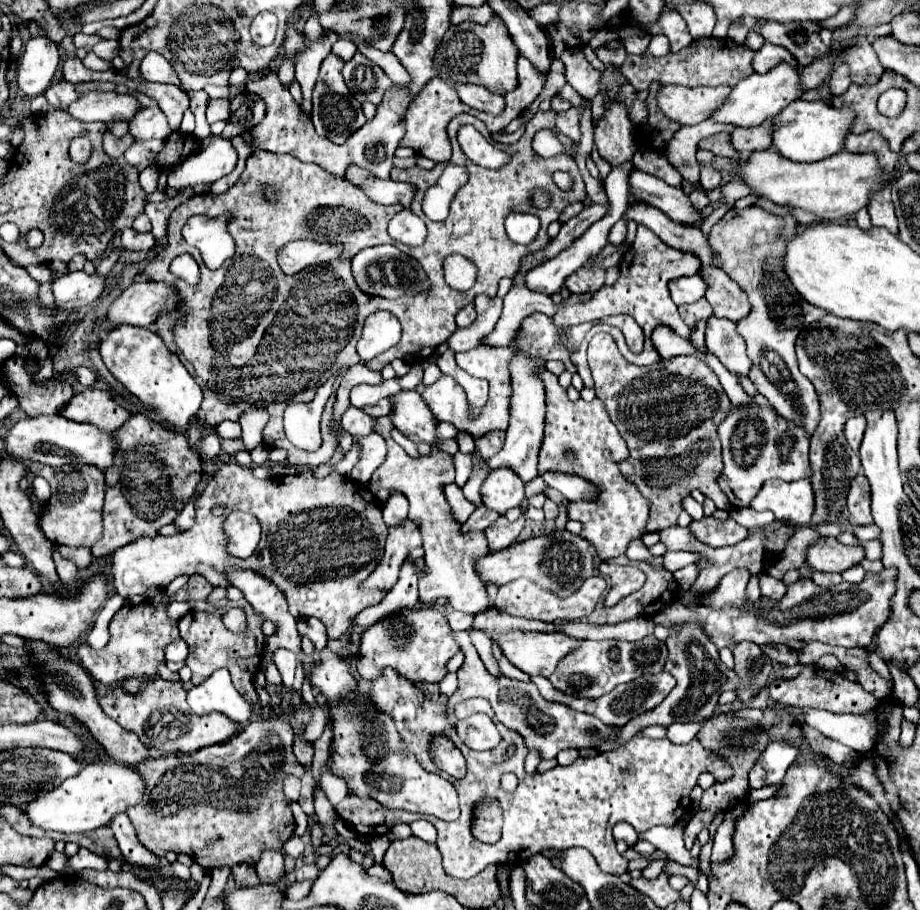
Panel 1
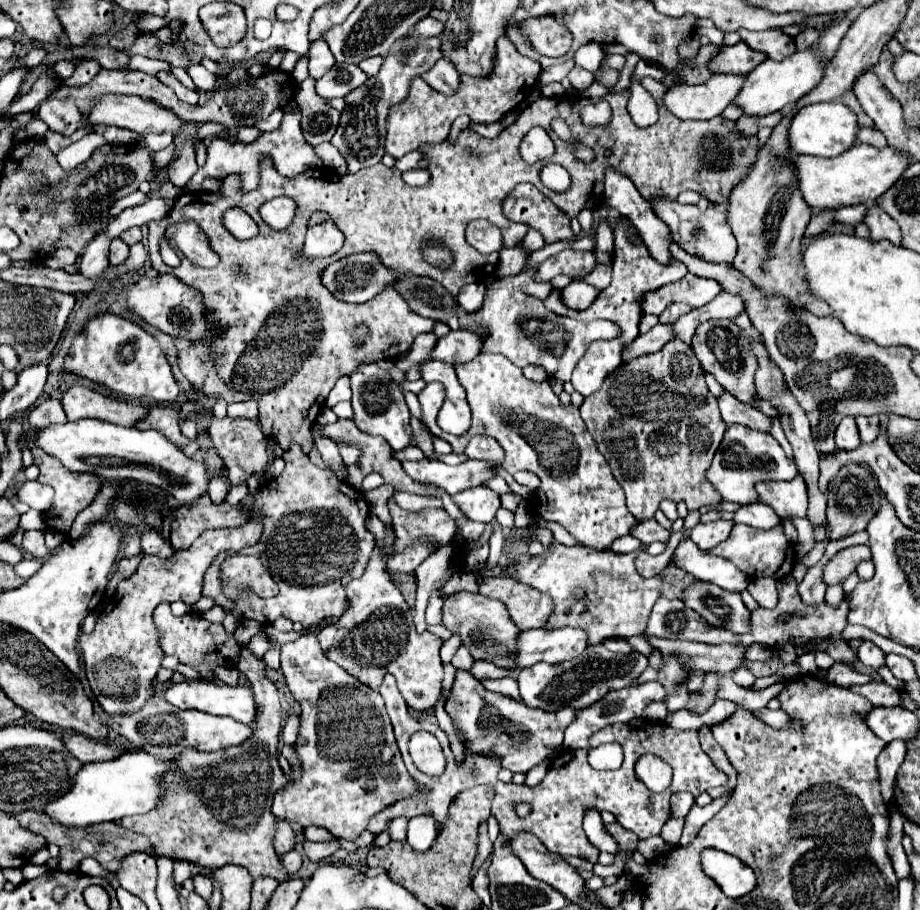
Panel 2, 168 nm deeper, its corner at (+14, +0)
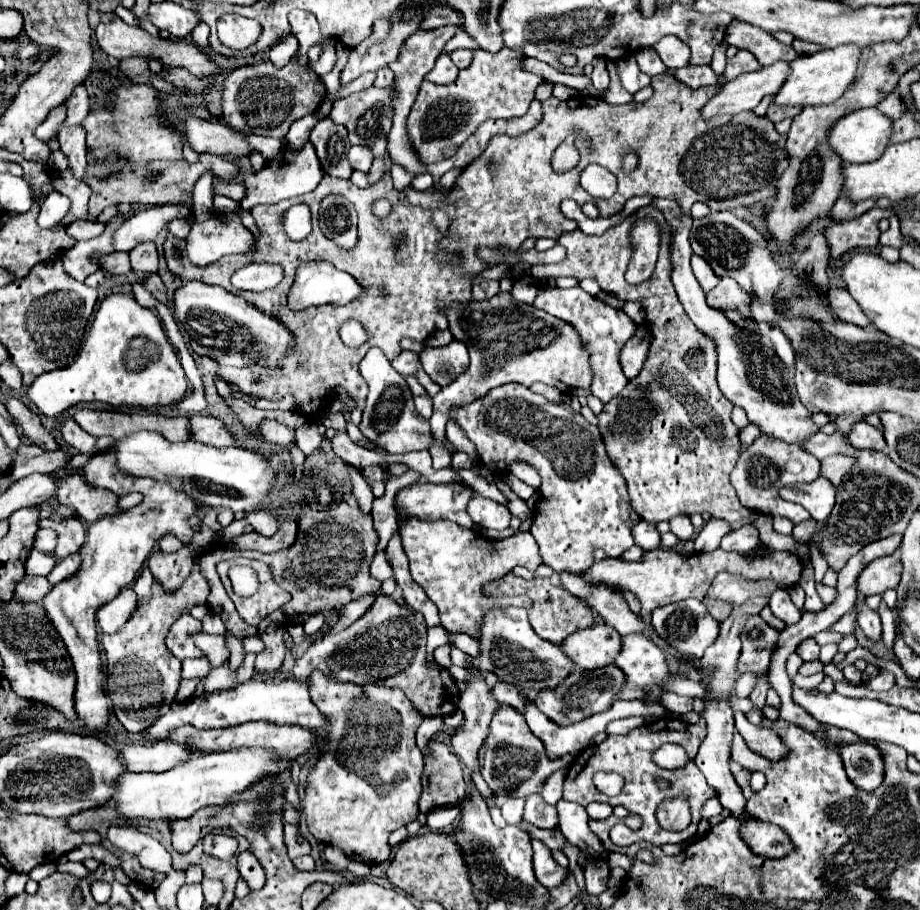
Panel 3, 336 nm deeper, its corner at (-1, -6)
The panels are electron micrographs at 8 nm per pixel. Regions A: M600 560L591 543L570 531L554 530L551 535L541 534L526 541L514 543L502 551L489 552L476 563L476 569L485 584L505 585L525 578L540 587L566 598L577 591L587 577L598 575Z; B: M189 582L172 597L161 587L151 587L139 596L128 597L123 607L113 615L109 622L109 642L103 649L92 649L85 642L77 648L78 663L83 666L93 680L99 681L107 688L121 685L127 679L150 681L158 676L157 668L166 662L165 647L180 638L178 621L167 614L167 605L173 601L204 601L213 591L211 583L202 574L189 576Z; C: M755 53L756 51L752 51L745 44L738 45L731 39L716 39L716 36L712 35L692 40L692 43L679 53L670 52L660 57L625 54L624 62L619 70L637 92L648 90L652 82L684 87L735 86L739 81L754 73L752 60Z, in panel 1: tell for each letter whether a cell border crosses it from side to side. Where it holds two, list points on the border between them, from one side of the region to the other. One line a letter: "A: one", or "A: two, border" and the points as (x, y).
A: one
B: one
C: one

